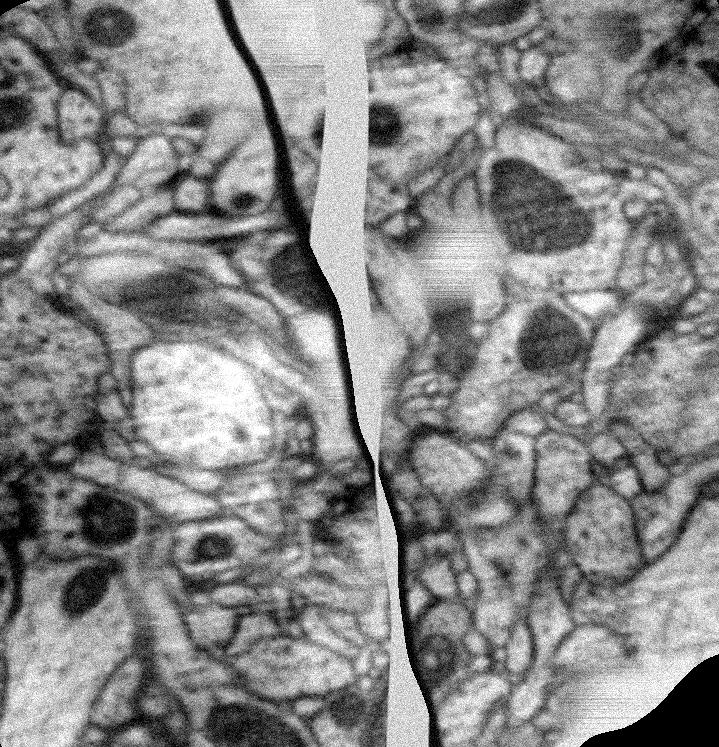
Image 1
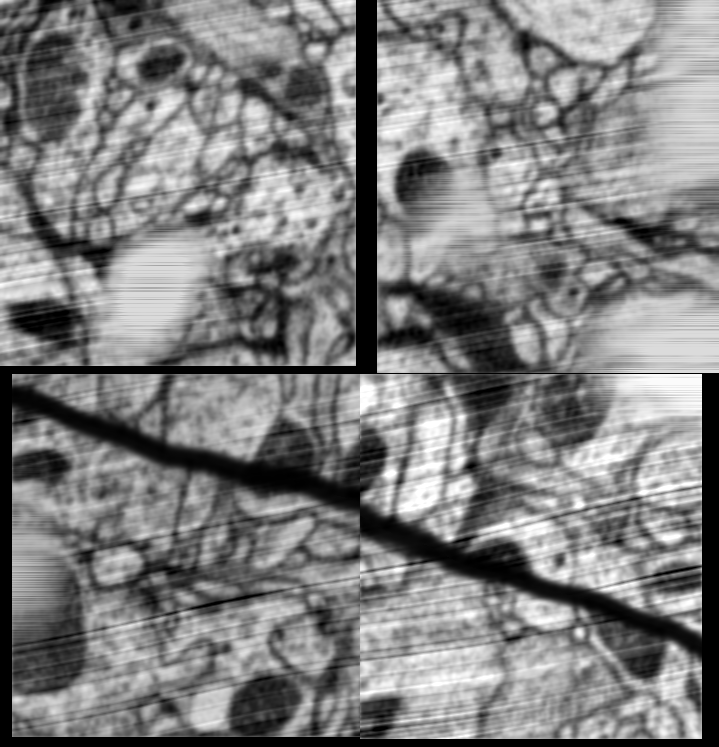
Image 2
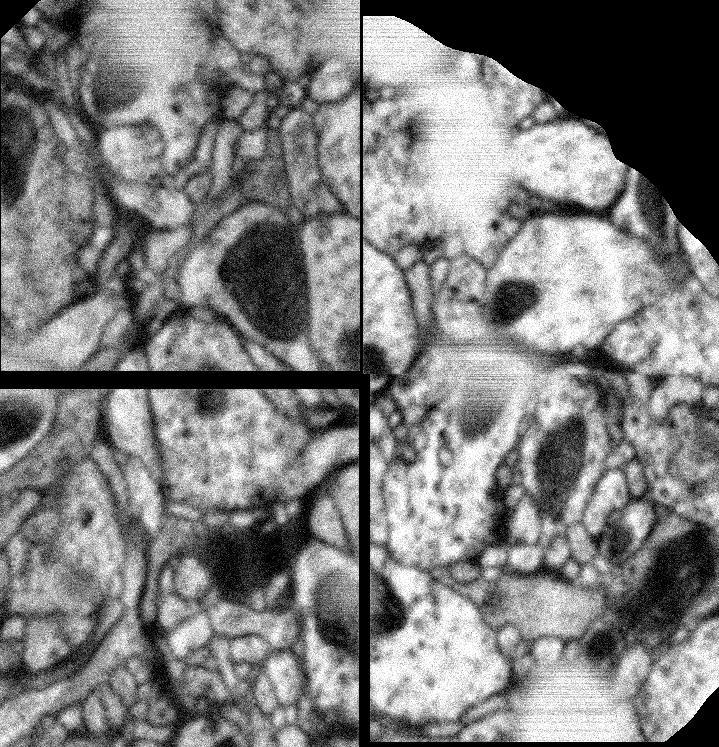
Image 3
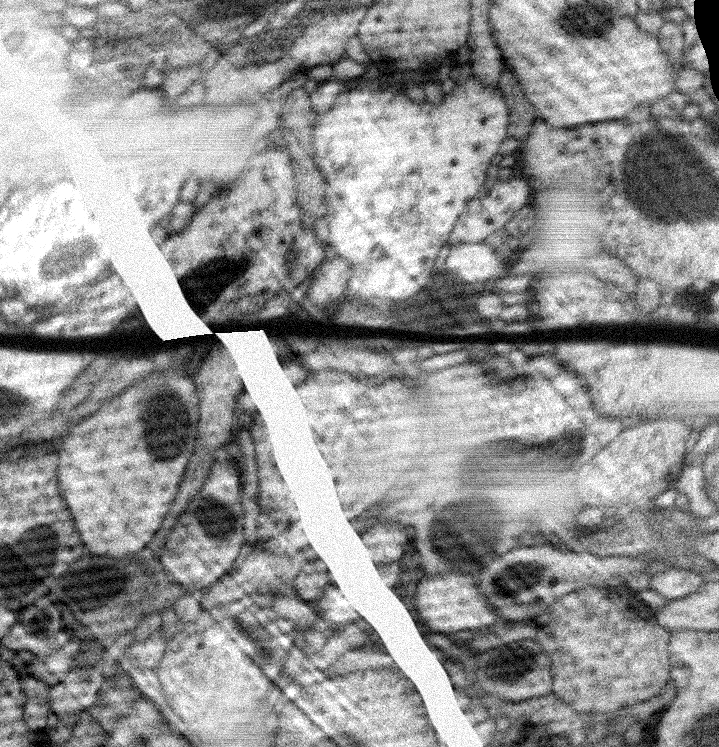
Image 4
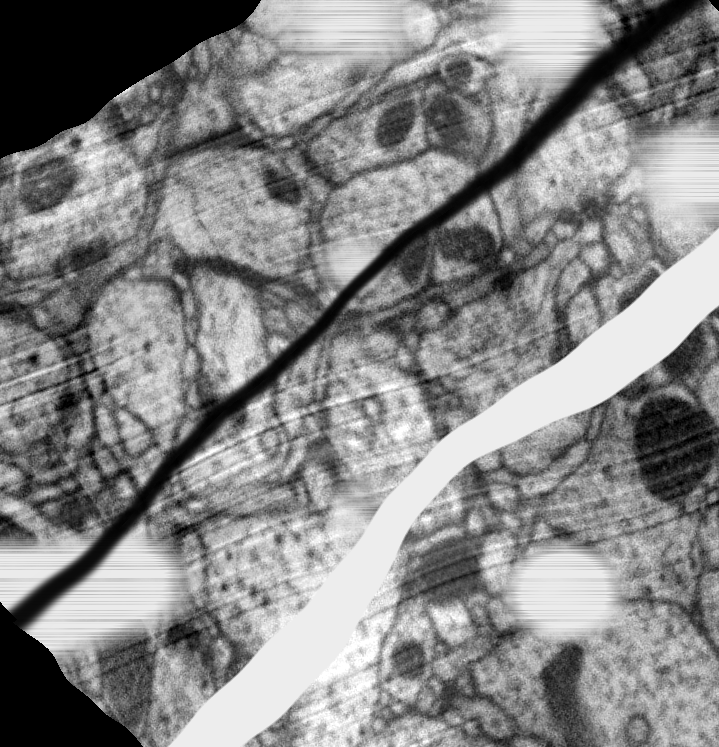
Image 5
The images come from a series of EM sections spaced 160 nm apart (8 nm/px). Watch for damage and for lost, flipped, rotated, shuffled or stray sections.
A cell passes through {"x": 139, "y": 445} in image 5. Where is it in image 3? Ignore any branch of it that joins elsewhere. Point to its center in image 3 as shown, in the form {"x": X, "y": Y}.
{"x": 611, "y": 492}

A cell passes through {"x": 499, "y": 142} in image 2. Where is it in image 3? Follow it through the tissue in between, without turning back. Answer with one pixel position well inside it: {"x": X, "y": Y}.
{"x": 289, "y": 672}

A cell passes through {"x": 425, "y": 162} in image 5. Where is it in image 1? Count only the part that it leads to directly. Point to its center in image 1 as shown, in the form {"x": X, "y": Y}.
{"x": 195, "y": 408}

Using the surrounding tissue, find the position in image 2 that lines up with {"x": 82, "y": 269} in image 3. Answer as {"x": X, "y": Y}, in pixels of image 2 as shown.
{"x": 404, "y": 572}

